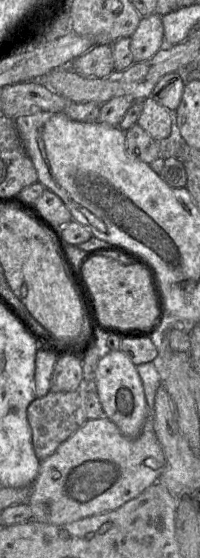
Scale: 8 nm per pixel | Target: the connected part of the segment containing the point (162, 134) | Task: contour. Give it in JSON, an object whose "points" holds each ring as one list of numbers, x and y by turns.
{"points":[[151,96,143,100,143,109,137,123,158,142,164,142,175,134,174,113]]}

